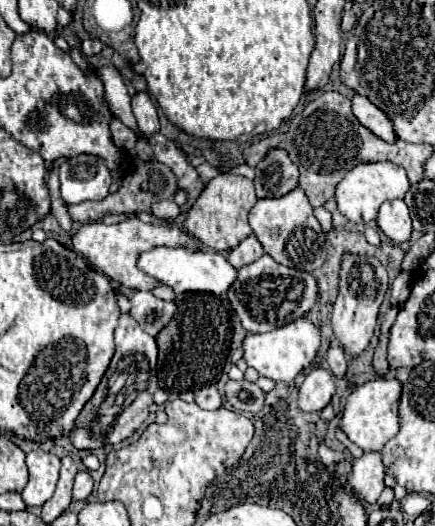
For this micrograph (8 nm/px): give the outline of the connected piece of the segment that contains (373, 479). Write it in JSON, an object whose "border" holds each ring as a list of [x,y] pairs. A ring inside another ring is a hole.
{"border":[[[378,451],[364,453],[362,457],[354,459],[352,475],[350,475],[350,485],[352,491],[366,503],[376,503],[380,497],[384,485],[384,465],[382,465],[382,455]]]}

